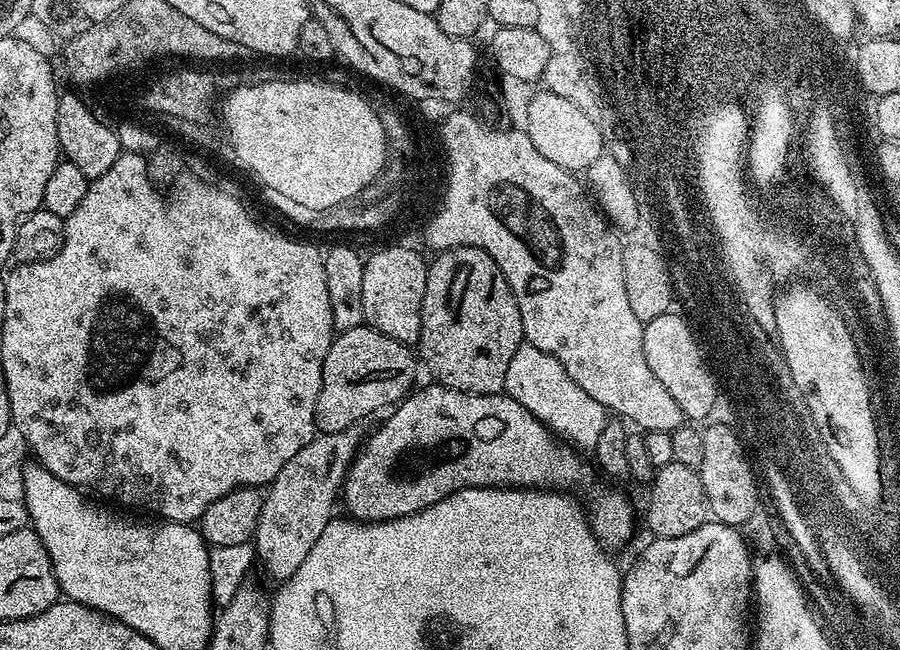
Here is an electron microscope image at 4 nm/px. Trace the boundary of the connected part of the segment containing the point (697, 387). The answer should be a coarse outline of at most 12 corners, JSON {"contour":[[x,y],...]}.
{"contour":[[686,319],[644,324],[644,353],[685,418],[704,422],[714,399]]}

